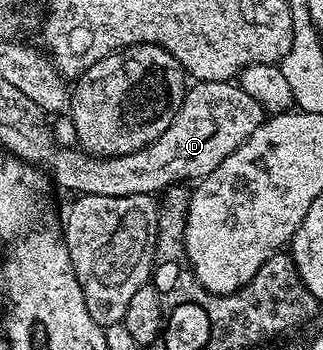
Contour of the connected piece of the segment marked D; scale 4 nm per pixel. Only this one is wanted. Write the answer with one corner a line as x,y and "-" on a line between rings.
192,82
188,86
187,96
183,98
177,117
173,117
169,129
165,129
165,133
161,133
157,141
153,141
148,147
142,147
140,151
113,159
95,159
92,155
79,159
79,183
71,183
67,191
76,196
125,197
123,191
133,191
136,195
154,196
155,191
163,191
174,183
183,183
186,179
198,181
209,173
213,173
213,169
217,169
217,165
221,165
221,161
225,161
229,153
237,150
249,137
253,137
253,133
257,133
257,129
263,124
264,118
263,107
257,101
253,101
253,97
249,97
249,93
245,93
245,89
241,89
238,82

